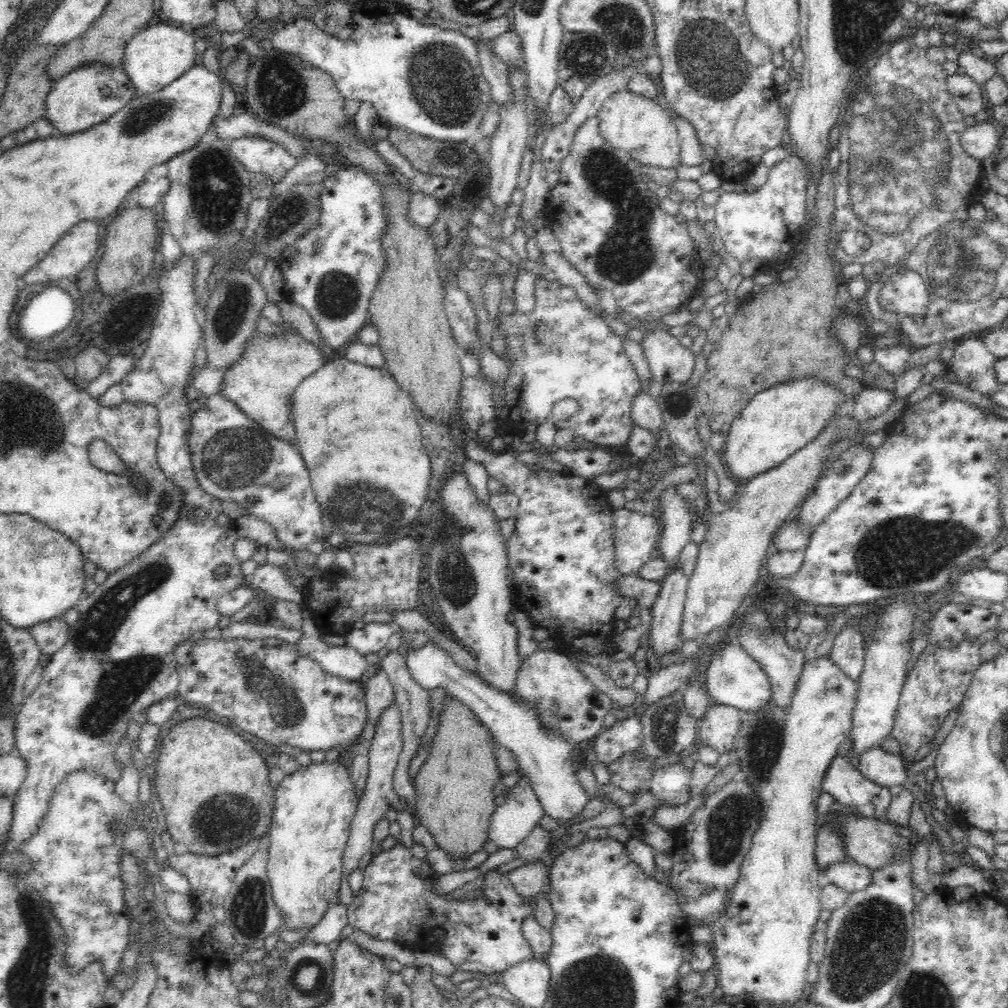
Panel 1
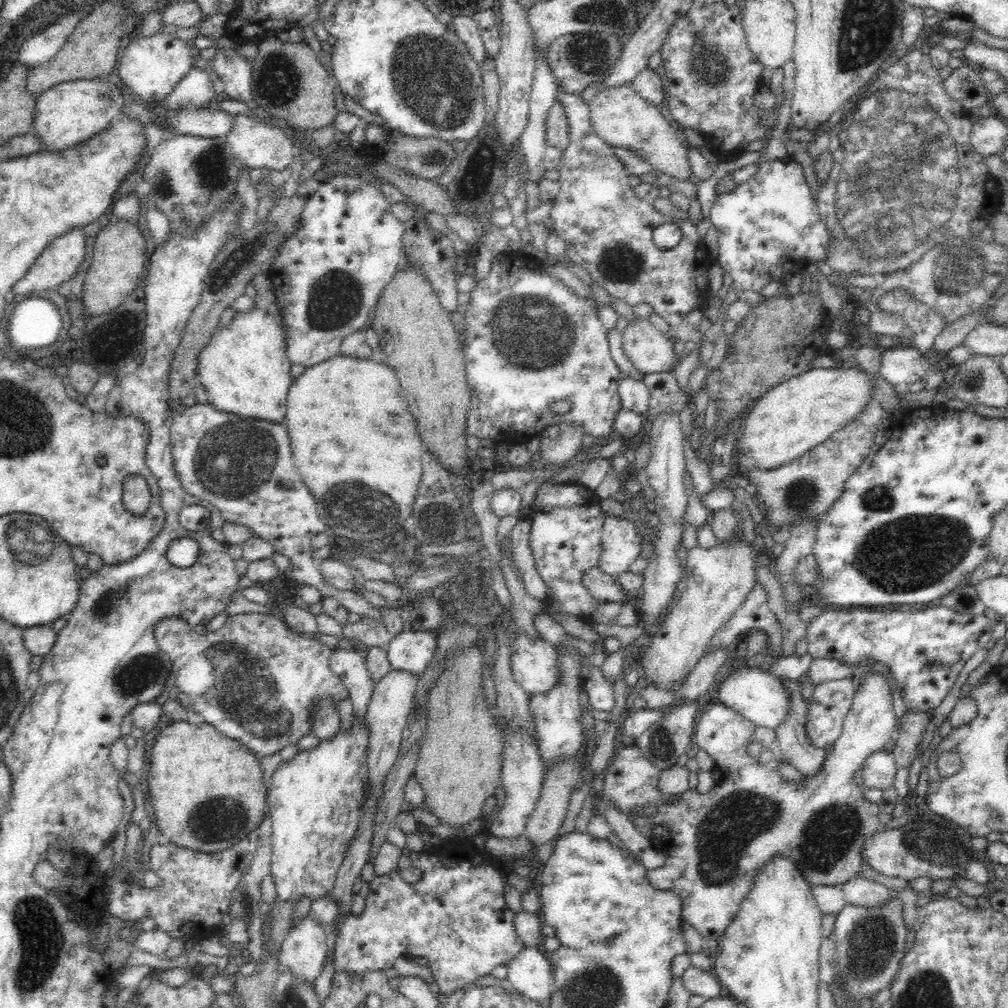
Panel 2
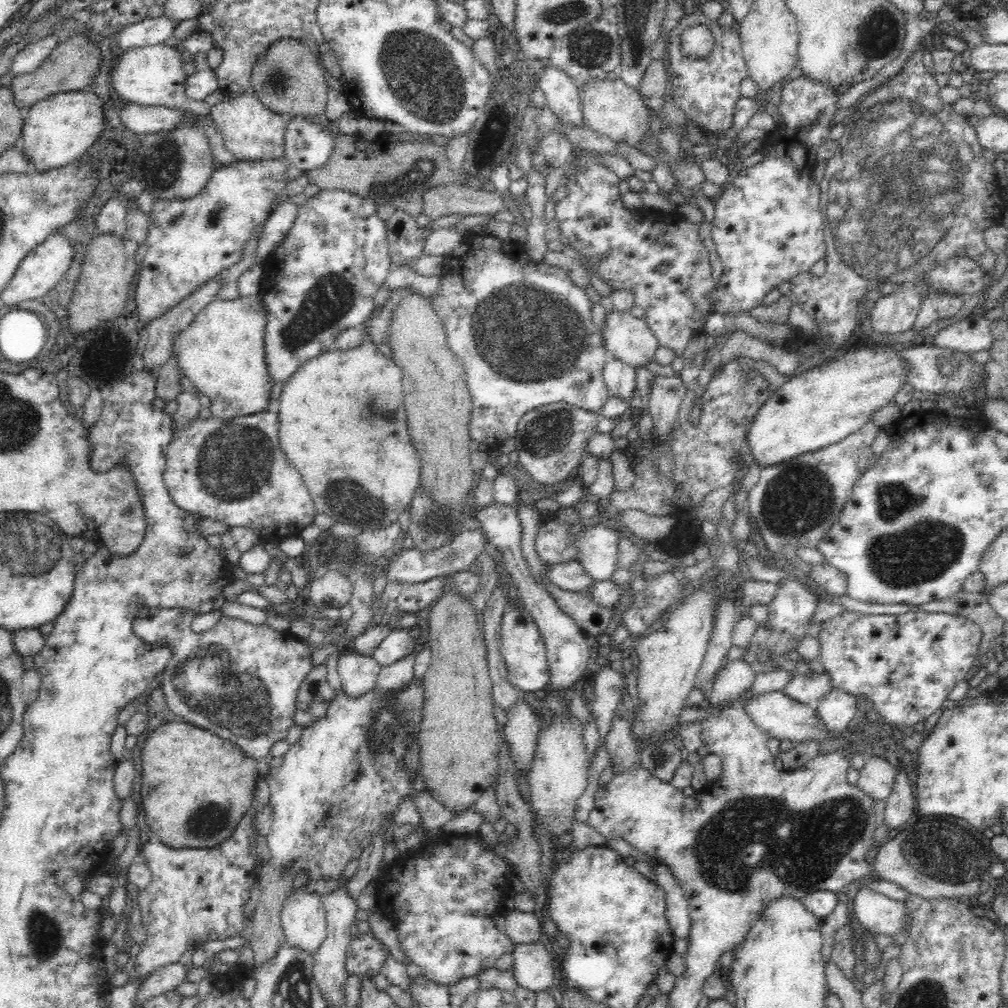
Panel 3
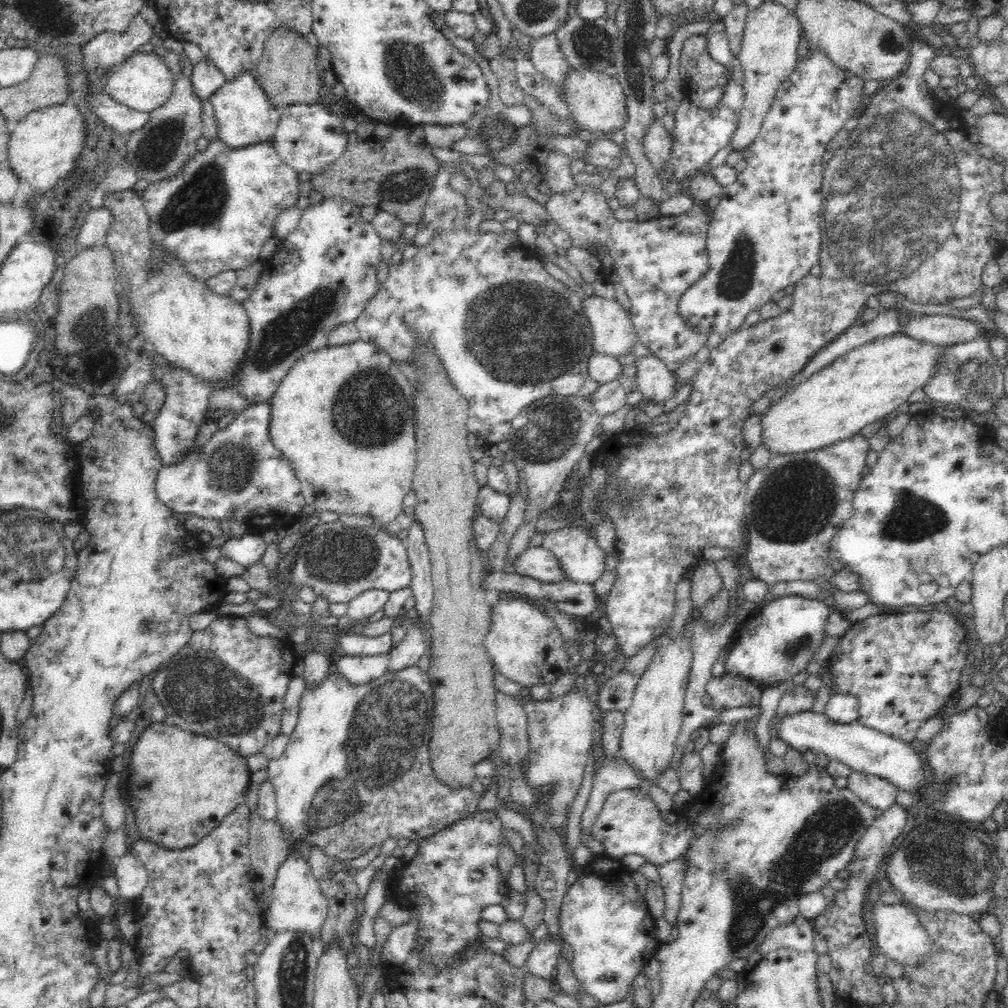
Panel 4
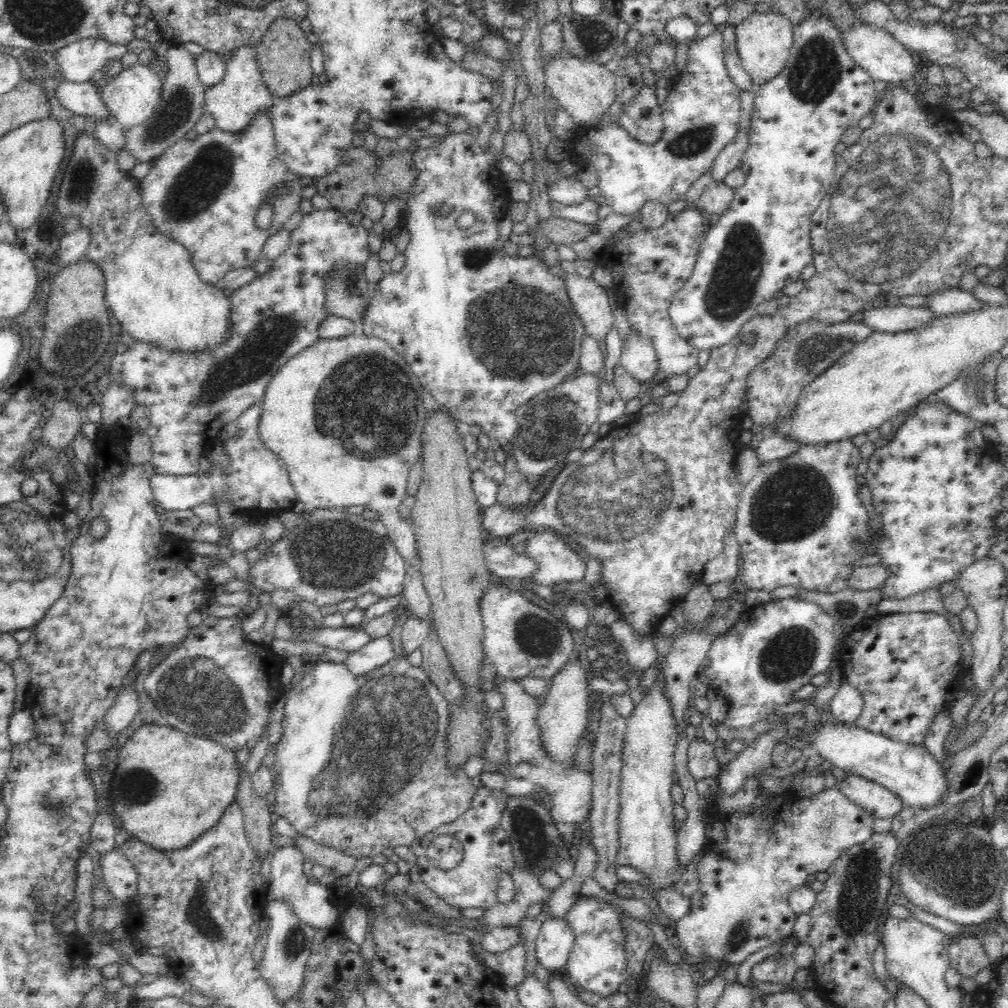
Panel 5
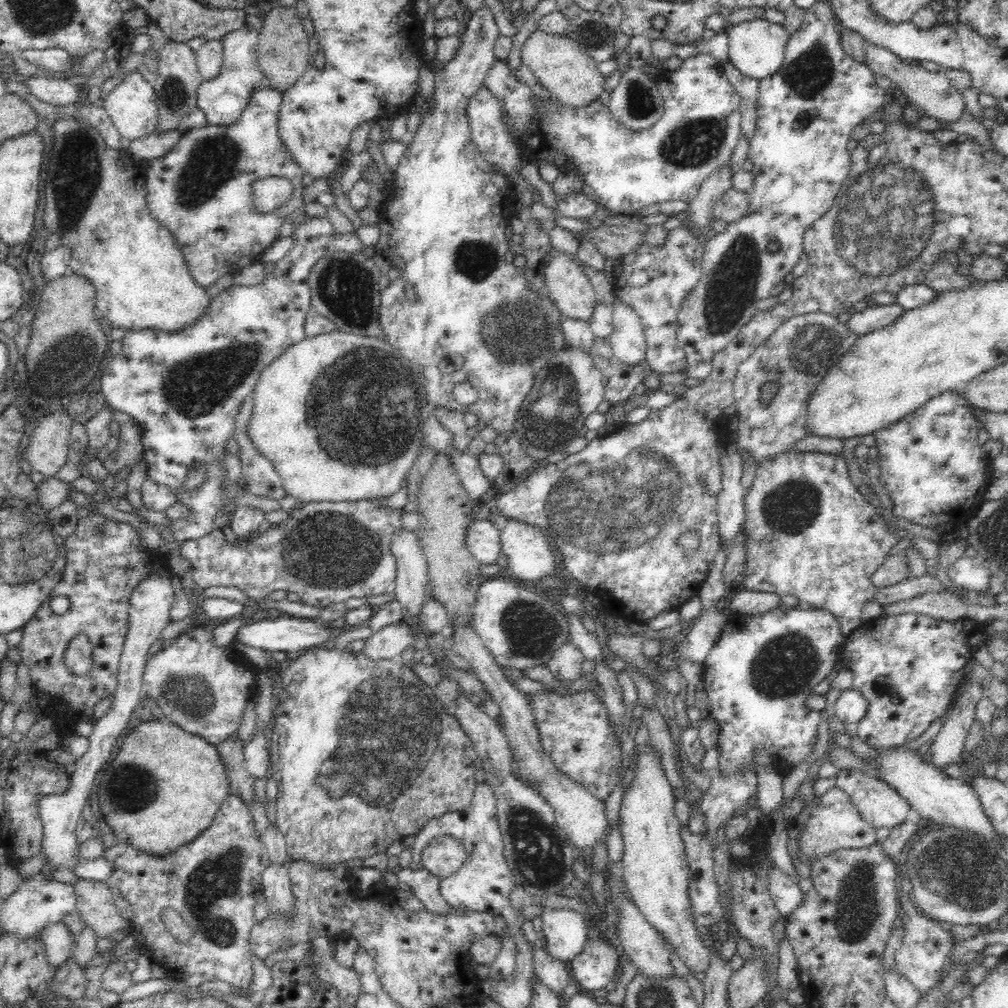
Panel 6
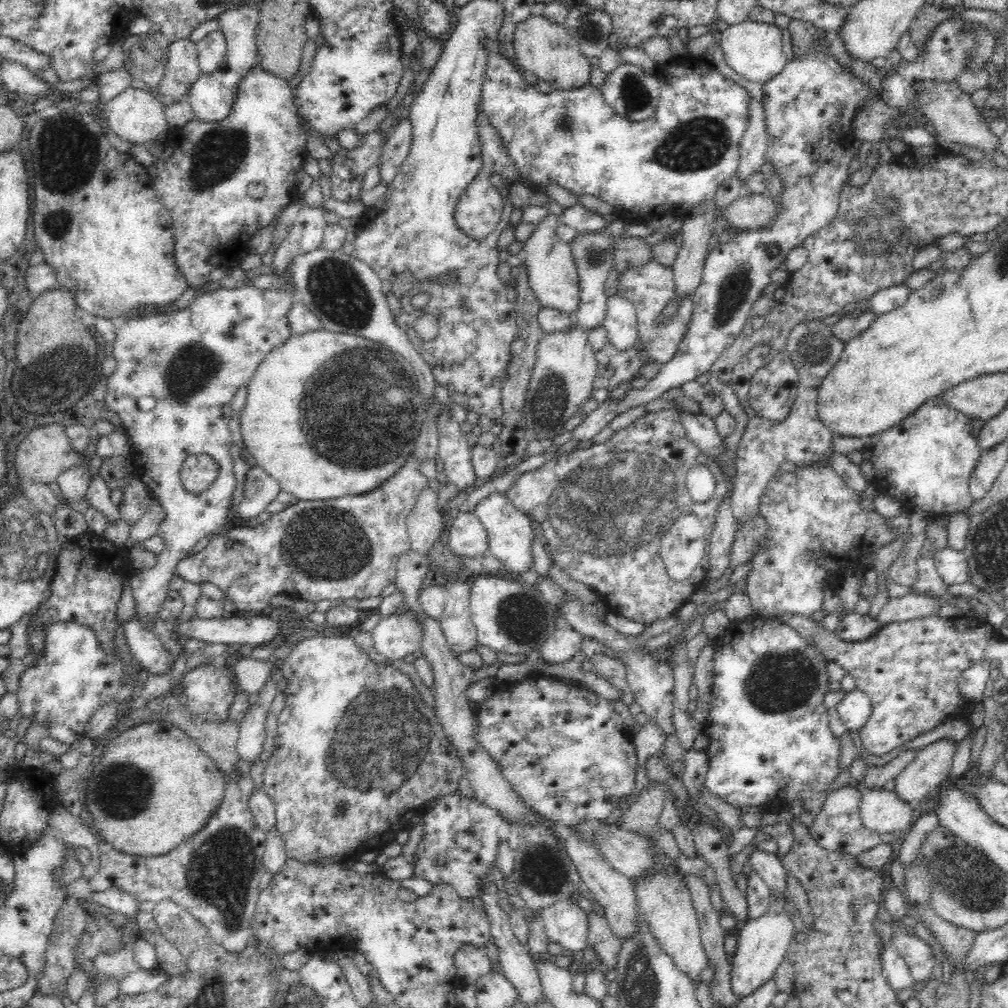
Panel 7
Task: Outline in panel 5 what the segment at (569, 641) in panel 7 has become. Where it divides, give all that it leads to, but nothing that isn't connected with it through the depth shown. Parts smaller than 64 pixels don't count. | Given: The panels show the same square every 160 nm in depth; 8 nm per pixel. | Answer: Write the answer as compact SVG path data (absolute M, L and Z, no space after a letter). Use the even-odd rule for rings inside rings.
M577 655L552 676L550 690L545 693L536 717L545 752L548 752L548 756L552 757L556 763L560 763L566 768L571 766L571 759L578 748L578 738L582 736L584 726L586 726L586 712L591 705L592 696L586 689L588 672L581 665L582 659L582 655Z

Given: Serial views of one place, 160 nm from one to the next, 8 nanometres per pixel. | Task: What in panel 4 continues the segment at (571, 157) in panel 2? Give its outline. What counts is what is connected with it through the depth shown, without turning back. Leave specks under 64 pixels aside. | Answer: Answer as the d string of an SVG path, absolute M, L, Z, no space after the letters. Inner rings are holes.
M556 32L534 39L530 52L533 66L544 77L550 79L562 95L563 80L566 79L571 67L564 57ZM578 185L570 192L552 194L545 207L552 220L570 235L574 246L585 248L590 254L599 257L604 278L612 283L620 283L625 288L630 302L628 318L634 325L636 338L648 347L652 355L665 362L665 365L674 372L702 350L707 336L688 327L678 315L678 298L708 270L706 240L709 219L700 203L695 202L692 208L678 216L660 215L644 224L638 224L634 219L620 222L614 217L612 209L608 207L608 201L600 193L599 188Z

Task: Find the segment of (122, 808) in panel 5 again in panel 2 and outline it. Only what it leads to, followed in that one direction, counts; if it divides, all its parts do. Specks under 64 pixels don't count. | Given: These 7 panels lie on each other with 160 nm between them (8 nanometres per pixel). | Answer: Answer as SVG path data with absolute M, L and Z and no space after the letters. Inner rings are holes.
M178 721L165 726L155 738L149 765L146 776L148 800L156 826L166 842L201 851L202 854L222 851L254 833L262 816L267 814L268 785L262 779L259 758L238 741L218 732L211 724Z

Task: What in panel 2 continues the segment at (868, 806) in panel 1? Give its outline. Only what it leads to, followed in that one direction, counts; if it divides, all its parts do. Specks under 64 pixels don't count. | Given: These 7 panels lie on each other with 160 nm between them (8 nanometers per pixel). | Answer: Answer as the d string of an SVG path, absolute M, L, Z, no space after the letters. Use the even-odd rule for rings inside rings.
M782 680L789 690L791 709L785 721L777 726L776 749L781 752L782 760L796 767L803 775L818 772L824 760L826 752L818 748L808 740L805 727L807 721L807 709L798 681Z

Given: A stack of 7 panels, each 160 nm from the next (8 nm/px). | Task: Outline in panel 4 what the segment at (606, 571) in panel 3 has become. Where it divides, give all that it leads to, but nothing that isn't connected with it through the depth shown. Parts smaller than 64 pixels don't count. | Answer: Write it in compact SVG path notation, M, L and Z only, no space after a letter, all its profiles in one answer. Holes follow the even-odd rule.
M569 527L552 530L552 532L545 534L540 548L548 550L558 560L558 568L562 569L562 573L570 581L593 583L606 572L604 570L606 560L604 552L596 545L594 533L591 533L591 530Z

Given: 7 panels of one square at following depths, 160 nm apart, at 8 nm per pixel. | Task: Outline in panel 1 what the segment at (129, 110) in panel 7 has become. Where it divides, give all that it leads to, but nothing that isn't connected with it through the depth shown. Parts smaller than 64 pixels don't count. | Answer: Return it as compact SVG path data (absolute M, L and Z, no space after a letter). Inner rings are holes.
M161 21L140 30L128 41L125 48L122 69L139 94L150 94L162 90L194 66L197 51L194 49L196 36L186 27L168 26Z

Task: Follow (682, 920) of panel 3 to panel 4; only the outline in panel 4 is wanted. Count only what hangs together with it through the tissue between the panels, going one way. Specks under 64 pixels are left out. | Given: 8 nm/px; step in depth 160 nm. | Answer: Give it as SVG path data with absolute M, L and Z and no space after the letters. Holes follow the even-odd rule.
M685 854L657 867L663 887L665 909L663 914L675 929L676 916L680 908L683 880L687 869Z

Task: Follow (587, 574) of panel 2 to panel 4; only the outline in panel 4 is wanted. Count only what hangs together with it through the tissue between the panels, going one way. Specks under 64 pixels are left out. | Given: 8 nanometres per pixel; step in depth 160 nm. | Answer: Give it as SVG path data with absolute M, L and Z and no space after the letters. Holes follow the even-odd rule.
M540 547L528 548L518 559L515 559L514 573L531 576L544 582L560 582L566 579L566 575L558 568L558 564L558 560L548 550Z

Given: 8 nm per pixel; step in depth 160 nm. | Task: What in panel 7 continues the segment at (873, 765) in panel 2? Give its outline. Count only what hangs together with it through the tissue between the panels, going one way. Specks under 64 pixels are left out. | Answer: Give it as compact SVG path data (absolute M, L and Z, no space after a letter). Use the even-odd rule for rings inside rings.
M851 782L858 789L860 814L863 825L871 831L881 834L897 834L911 822L912 804L898 799L894 791L884 789L866 789L863 782Z

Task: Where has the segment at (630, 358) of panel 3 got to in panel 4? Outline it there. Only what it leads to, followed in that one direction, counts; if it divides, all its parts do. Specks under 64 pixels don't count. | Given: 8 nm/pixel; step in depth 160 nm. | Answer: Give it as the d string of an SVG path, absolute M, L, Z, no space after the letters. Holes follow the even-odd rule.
M588 295L582 299L582 308L592 329L592 348L596 352L622 356L639 341L628 311L616 298Z

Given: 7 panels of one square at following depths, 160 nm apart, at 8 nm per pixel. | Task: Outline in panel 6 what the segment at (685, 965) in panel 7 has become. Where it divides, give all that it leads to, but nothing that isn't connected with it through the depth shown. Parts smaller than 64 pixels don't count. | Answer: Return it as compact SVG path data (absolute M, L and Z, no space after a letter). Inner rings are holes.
M652 745L639 749L638 768L630 788L625 790L619 811L623 857L618 875L625 882L632 902L658 931L666 946L676 950L690 972L705 972L710 963L703 929L695 923L689 897L689 862L680 837L680 823L674 814L677 794L666 781Z

